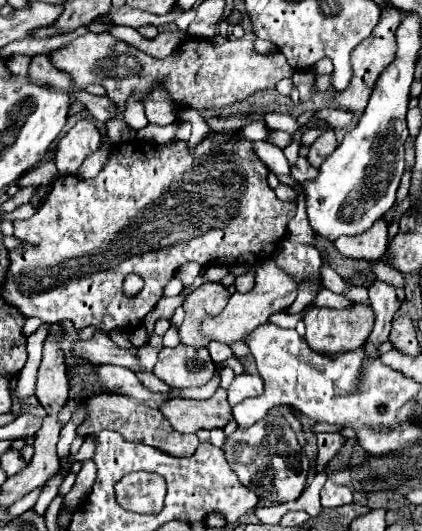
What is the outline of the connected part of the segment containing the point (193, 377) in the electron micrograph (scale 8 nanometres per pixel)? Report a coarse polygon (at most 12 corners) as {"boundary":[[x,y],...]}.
{"boundary":[[163,347],[153,373],[169,387],[203,387],[207,349]]}

